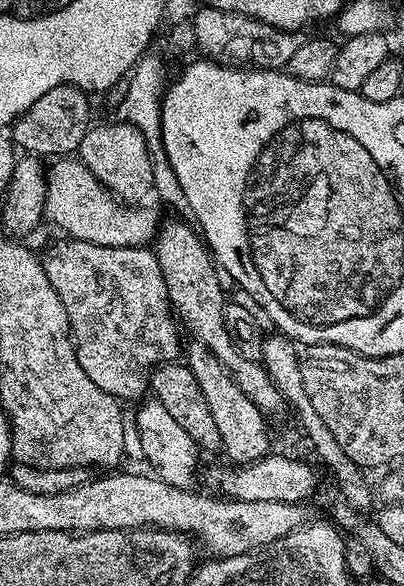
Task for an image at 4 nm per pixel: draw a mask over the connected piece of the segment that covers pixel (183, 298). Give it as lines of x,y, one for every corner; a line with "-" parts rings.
161,224
154,238
154,252
158,267
162,267
162,279
166,279
168,300
172,302
186,329
188,324
191,336
214,351
214,355
228,368
238,387
242,387
242,391
250,395
250,399
254,399
254,403
264,414
273,415
280,408
285,408
285,399
263,364
256,359
251,361
248,357
240,357
236,350
236,345
228,334
228,325
224,322
224,293
220,290
221,274
218,266
201,234
189,225

